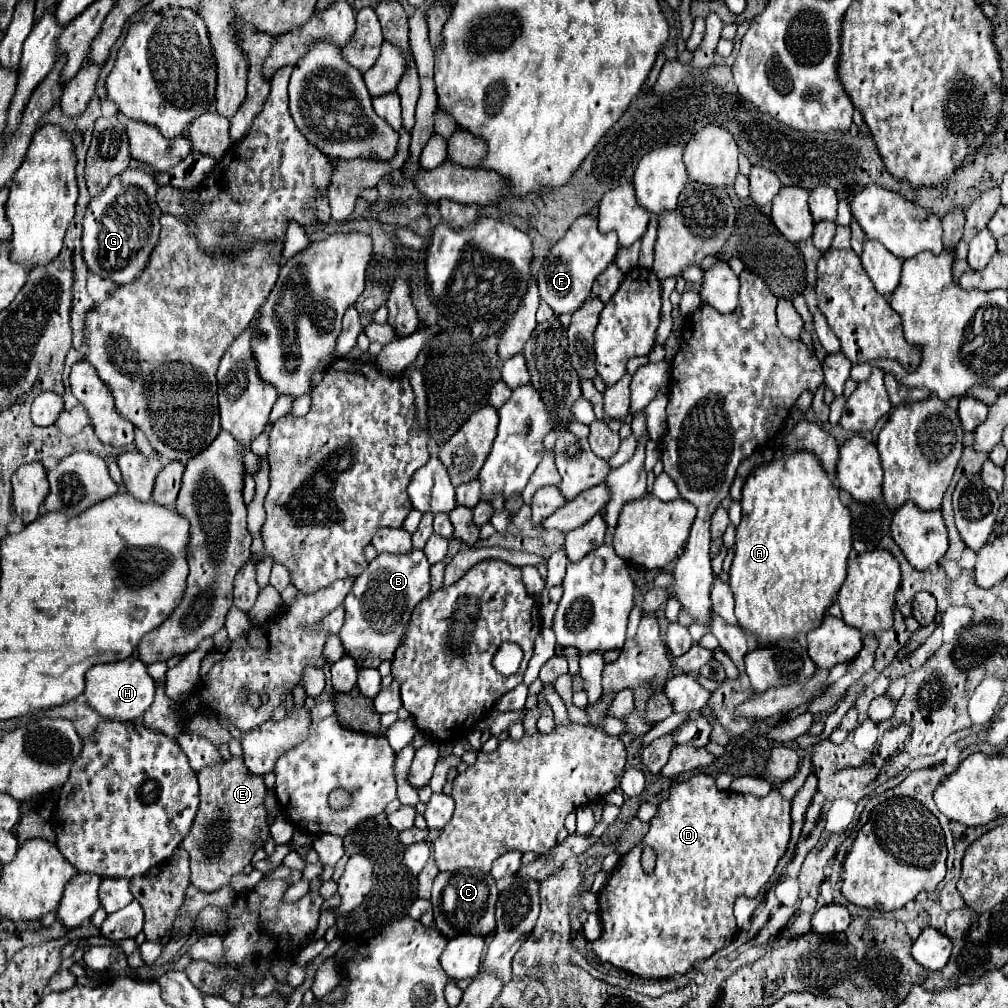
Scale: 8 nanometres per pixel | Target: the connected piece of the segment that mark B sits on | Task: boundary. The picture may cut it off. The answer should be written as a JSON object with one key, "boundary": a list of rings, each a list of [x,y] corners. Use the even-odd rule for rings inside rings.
{"boundary":[[[422,551],[404,555],[380,553],[354,579],[354,585],[344,599],[346,617],[338,633],[346,653],[358,667],[378,667],[382,661],[392,661],[400,645],[414,607],[430,595],[430,563]]]}

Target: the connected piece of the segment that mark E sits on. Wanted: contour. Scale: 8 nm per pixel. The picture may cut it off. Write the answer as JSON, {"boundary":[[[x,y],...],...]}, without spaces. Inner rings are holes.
{"boundary":[[[230,759],[216,767],[206,767],[198,773],[200,783],[200,807],[196,813],[196,819],[192,823],[192,829],[188,837],[184,837],[182,847],[190,855],[190,871],[192,871],[192,885],[196,885],[202,891],[216,891],[230,883],[232,875],[242,873],[244,867],[250,863],[254,851],[264,847],[264,841],[270,837],[270,823],[268,813],[264,807],[266,797],[266,785],[260,775],[248,773],[248,767],[244,765],[244,759]]]}

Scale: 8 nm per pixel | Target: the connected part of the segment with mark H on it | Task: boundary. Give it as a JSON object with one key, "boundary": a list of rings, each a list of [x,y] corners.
{"boundary":[[[128,657],[116,663],[100,663],[86,671],[86,697],[90,707],[94,707],[106,719],[132,721],[146,713],[154,701],[154,679],[148,675],[146,665],[138,657]]]}

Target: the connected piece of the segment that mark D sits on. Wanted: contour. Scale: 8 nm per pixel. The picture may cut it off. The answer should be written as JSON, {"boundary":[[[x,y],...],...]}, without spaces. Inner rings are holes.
{"boundary":[[[704,773],[676,783],[670,789],[670,797],[660,803],[656,817],[650,821],[650,831],[644,841],[620,857],[598,895],[602,935],[592,943],[594,953],[602,961],[646,979],[684,975],[696,961],[708,959],[718,949],[732,943],[738,933],[736,919],[732,917],[736,897],[758,895],[760,887],[768,883],[776,863],[784,855],[788,839],[790,801],[782,799],[776,789],[772,789],[766,797],[720,791],[716,781]],[[644,847],[656,851],[656,869],[652,873],[646,873],[640,865]]]}

